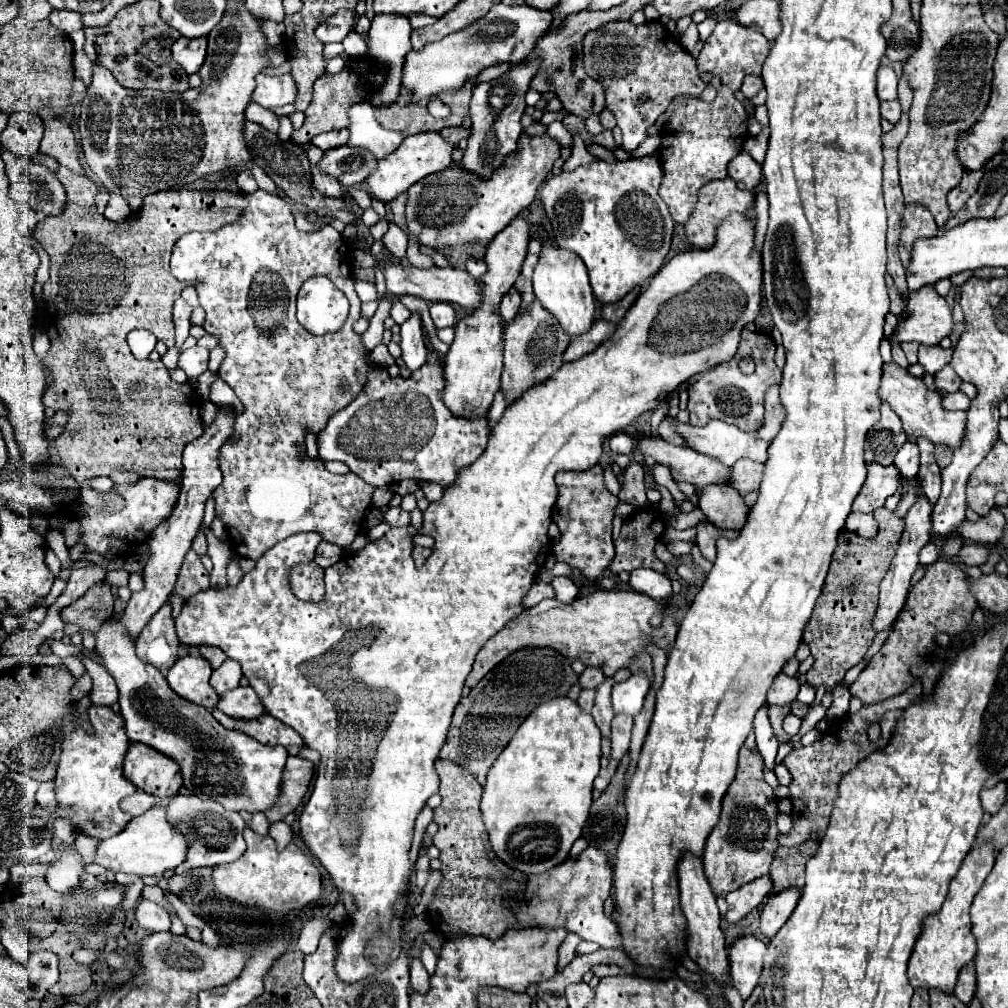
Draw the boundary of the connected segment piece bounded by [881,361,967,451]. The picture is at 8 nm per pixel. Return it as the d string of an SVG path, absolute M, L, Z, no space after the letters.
M887 363L883 367L883 379L881 379L881 399L893 407L893 411L901 417L903 429L911 437L925 437L933 445L949 447L951 451L957 451L961 447L961 441L965 439L965 411L949 411L943 407L943 397L939 391L929 389L923 379L913 377L907 369L901 369L897 363Z

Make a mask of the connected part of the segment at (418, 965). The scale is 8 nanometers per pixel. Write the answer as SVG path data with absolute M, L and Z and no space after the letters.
M421 959L411 961L411 989L419 991L419 993L429 991L429 973L423 967Z

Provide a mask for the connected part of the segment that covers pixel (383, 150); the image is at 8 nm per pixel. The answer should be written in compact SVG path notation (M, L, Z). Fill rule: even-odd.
M369 101L353 103L347 111L349 115L349 147L365 147L369 149L377 159L393 153L401 141L403 135L397 131L383 129L375 119L375 109Z

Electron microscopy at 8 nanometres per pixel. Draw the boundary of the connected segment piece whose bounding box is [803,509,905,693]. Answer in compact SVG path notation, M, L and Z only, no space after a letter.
M877 509L877 523L879 533L873 539L863 539L849 531L843 531L839 535L839 545L833 553L823 593L819 595L813 615L803 633L803 643L809 645L811 655L815 657L813 667L805 675L807 683L813 689L825 687L827 693L833 693L837 683L843 681L847 669L851 669L865 657L875 637L875 631L871 629L871 619L877 609L879 583L889 571L897 541L901 539L905 527L903 517L889 509Z

